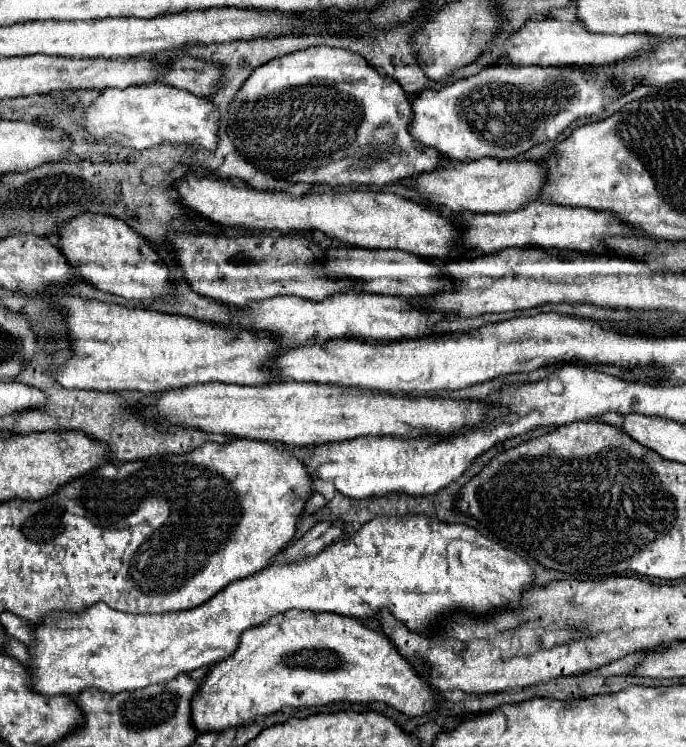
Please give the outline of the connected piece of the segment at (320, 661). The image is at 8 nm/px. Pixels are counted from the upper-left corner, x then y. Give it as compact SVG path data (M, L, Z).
M288 611L276 615L270 621L252 627L240 635L236 653L228 659L210 665L200 689L192 697L192 725L200 731L226 731L230 727L250 725L260 715L270 715L282 707L320 707L336 701L350 703L372 703L382 701L408 717L428 713L436 707L436 693L414 673L404 661L386 635L364 627L360 619L344 617L336 613L314 613L314 611Z

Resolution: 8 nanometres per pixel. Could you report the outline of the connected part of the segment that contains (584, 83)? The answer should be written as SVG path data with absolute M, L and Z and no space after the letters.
M492 65L478 75L458 79L442 89L424 89L412 99L412 123L410 133L416 141L436 149L446 159L472 161L482 157L514 159L530 147L554 141L574 119L600 113L608 103L622 97L626 89L612 85L608 73L596 67L512 67Z

